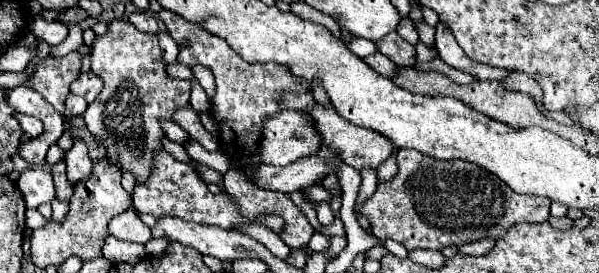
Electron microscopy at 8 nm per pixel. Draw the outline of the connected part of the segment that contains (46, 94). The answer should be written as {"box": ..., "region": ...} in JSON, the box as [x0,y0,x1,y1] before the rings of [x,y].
{"box":[23,51,81,115],"region":[[[73,51],[67,57],[55,59],[45,57],[33,71],[31,77],[23,81],[23,87],[37,91],[47,103],[55,107],[57,113],[63,115],[63,99],[69,93],[69,85],[81,73],[81,53]]]}

